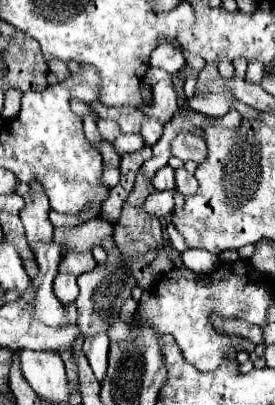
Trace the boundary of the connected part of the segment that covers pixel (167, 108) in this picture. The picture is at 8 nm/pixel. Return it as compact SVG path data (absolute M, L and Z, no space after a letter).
M171 80L157 82L153 86L153 102L149 106L143 106L143 112L157 118L161 124L167 124L177 110L179 106L177 106L177 94L173 82Z

